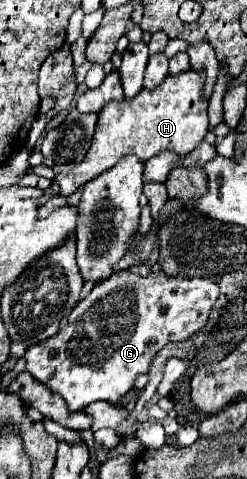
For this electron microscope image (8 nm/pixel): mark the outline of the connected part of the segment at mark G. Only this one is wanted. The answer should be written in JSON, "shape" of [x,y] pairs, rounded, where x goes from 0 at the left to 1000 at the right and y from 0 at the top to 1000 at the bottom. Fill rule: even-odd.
{"shape":[[[522,564],[457,568],[425,589],[385,593],[385,601],[312,630],[287,668],[247,681],[215,706],[109,727],[93,743],[109,756],[101,772],[215,823],[239,823],[271,839],[279,860],[328,860],[368,839],[405,835],[466,843],[538,810],[555,781],[603,772],[619,743],[676,714],[757,710],[822,685],[879,618],[887,597],[838,580],[684,580],[660,568],[571,580]]]}

